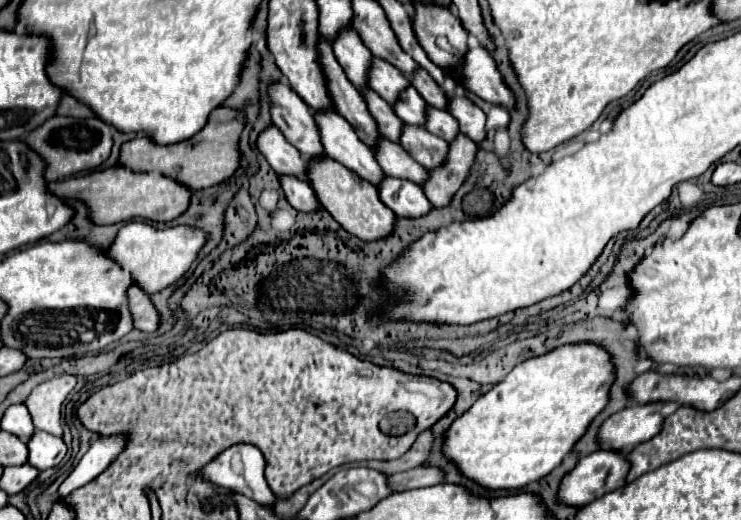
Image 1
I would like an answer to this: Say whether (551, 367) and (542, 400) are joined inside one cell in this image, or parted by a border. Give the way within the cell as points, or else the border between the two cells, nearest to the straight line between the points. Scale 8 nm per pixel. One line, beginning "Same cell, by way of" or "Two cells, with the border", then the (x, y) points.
Same cell, by way of (547, 381)

